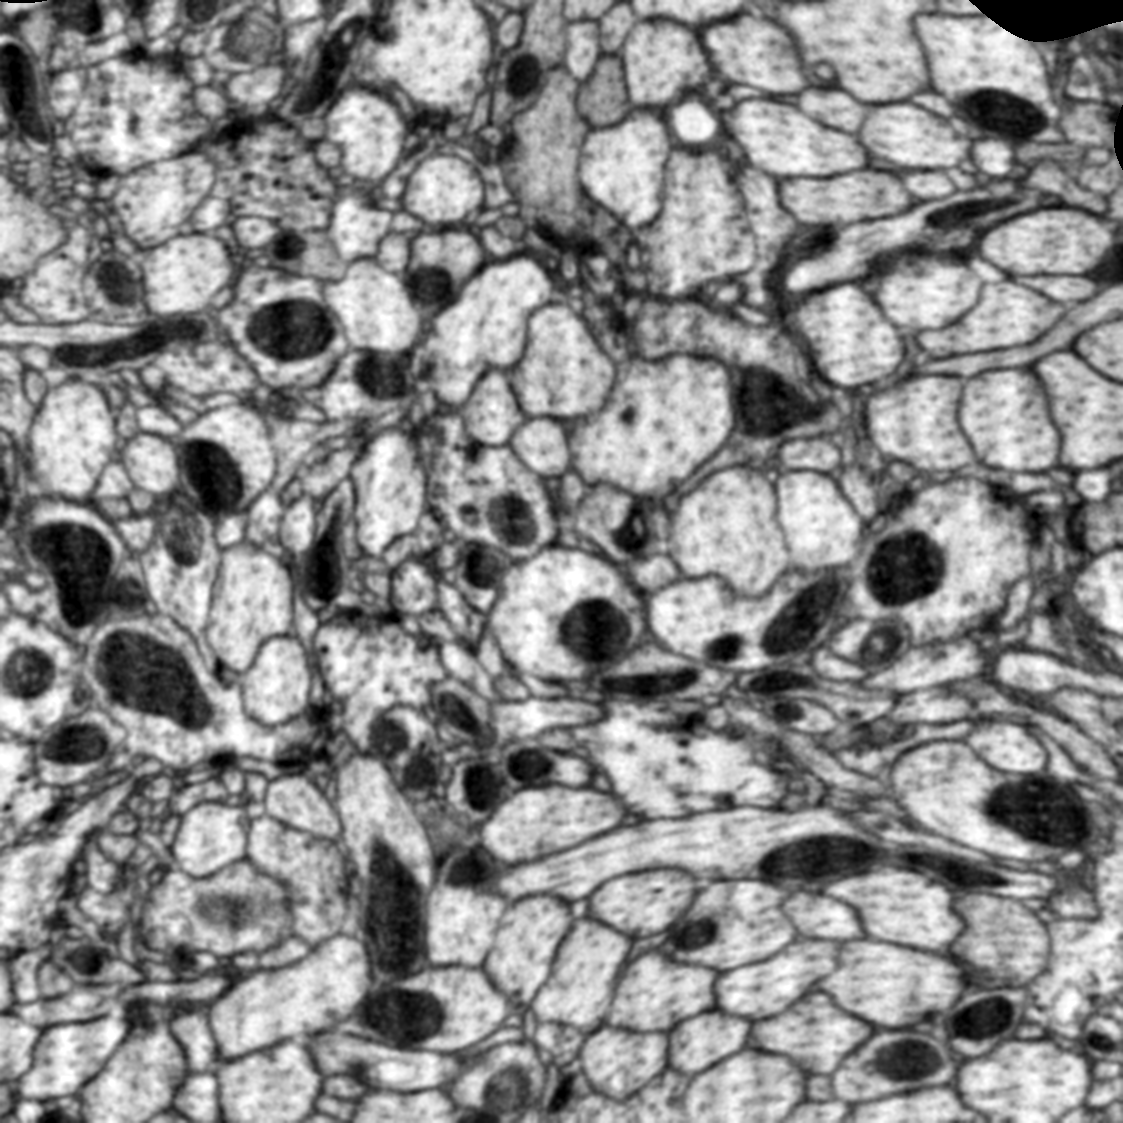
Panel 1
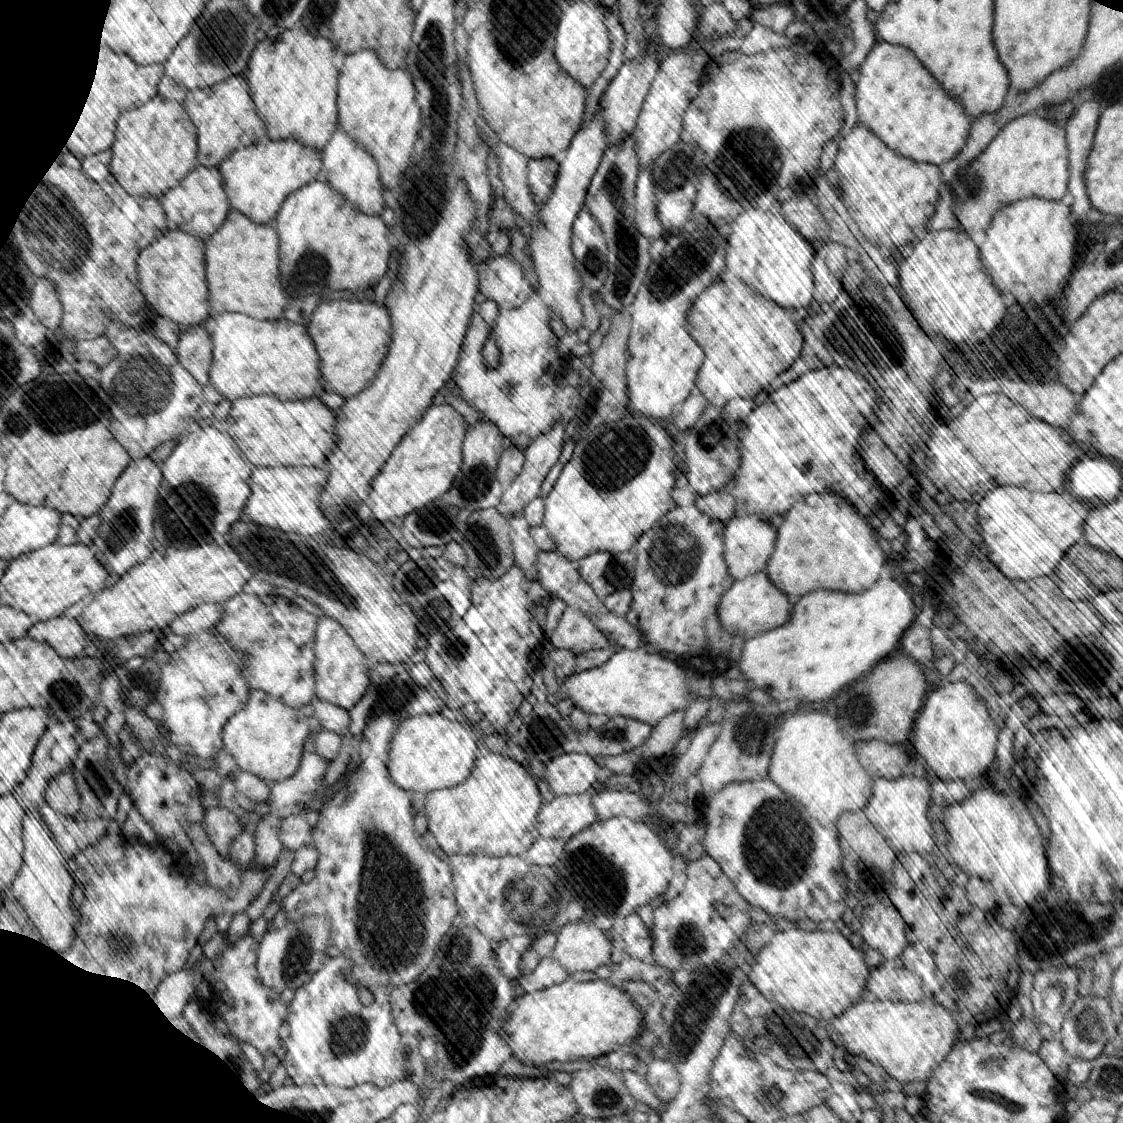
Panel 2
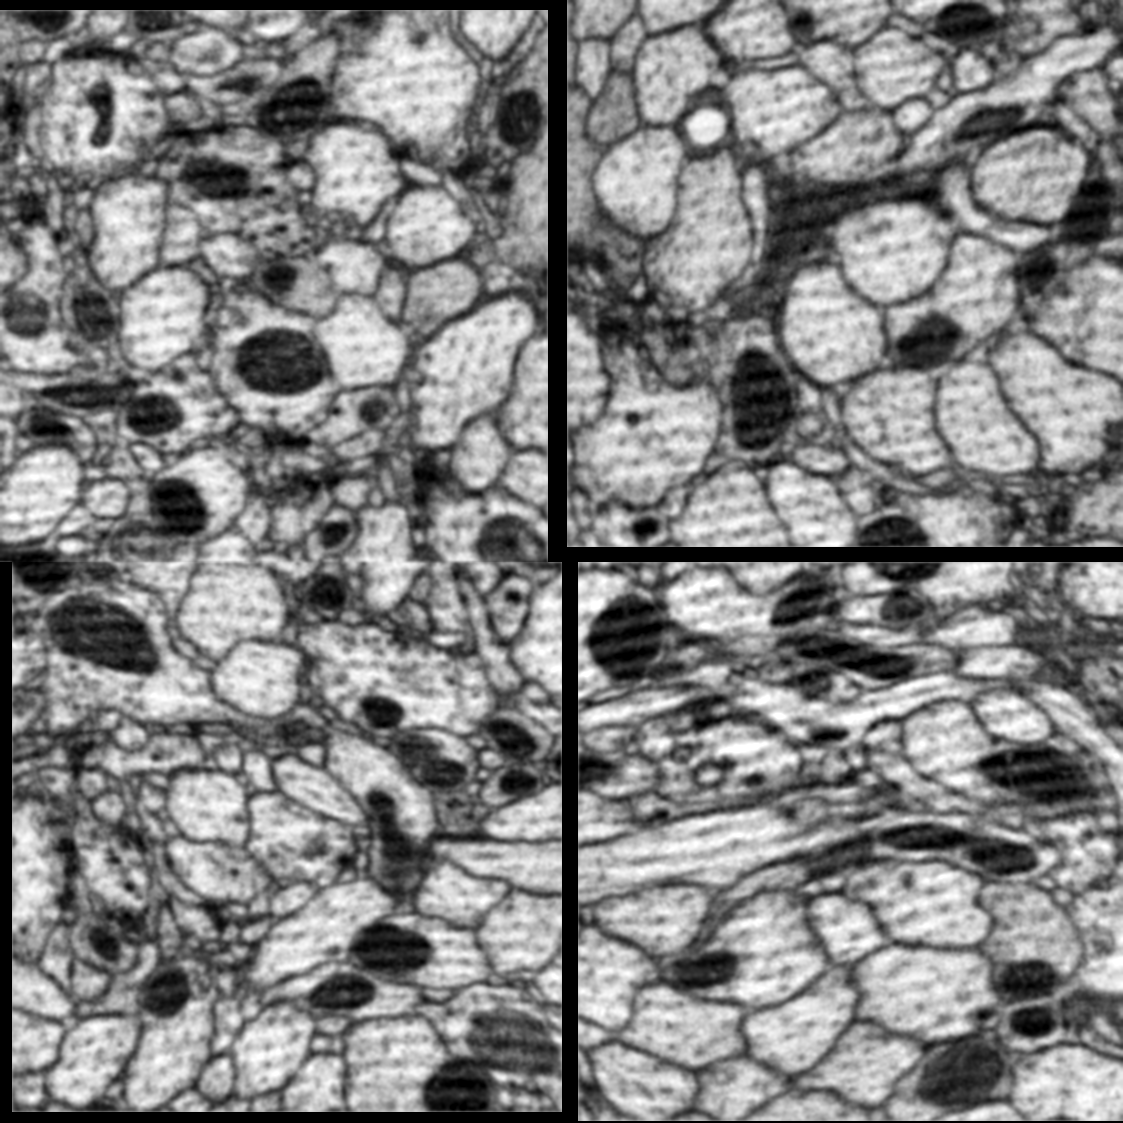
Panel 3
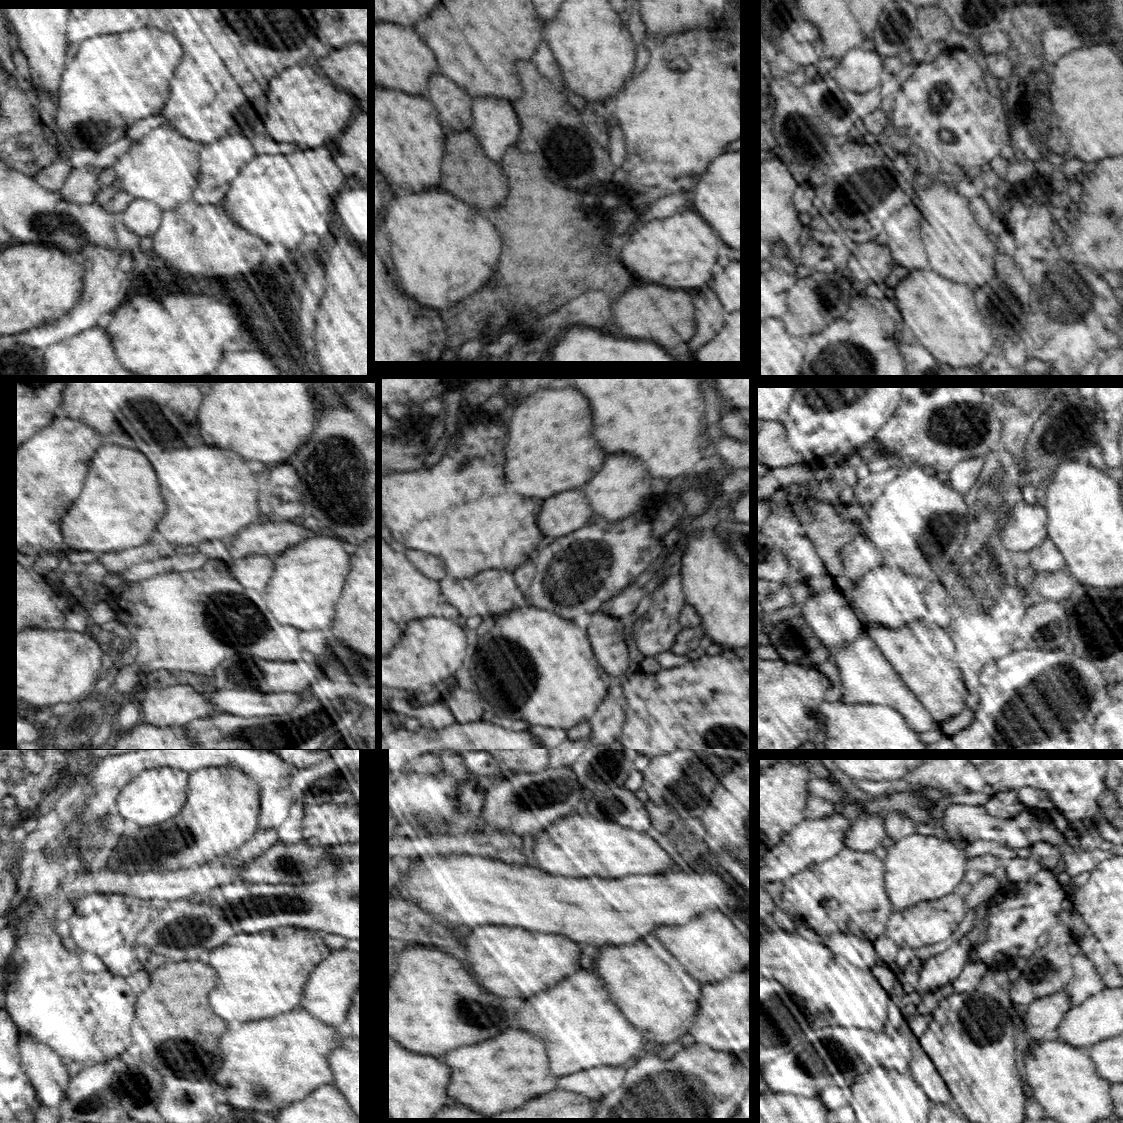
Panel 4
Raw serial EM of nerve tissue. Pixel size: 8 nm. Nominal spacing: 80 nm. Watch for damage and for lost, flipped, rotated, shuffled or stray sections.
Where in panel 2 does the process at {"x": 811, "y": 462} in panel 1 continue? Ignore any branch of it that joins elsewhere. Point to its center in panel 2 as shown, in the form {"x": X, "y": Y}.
{"x": 828, "y": 265}

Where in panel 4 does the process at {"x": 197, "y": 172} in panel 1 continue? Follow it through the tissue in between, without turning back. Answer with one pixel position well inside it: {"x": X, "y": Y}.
{"x": 957, "y": 249}

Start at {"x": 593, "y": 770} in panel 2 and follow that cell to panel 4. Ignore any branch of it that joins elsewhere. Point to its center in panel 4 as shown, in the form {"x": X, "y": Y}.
{"x": 836, "y": 622}

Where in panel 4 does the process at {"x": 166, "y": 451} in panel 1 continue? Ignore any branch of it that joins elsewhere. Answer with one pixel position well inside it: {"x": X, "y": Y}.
{"x": 1026, "y": 528}

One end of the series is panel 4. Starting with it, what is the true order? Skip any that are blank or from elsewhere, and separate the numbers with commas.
4, 3, 2, 1

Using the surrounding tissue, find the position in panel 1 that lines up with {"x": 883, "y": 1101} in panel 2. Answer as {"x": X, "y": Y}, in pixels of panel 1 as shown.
{"x": 88, "y": 202}

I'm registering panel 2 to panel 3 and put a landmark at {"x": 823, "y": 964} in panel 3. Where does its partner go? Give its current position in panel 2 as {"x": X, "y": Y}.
{"x": 317, "y": 186}

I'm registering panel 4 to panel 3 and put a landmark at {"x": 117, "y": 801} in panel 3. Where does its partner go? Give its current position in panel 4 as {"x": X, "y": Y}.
{"x": 1018, "y": 865}

